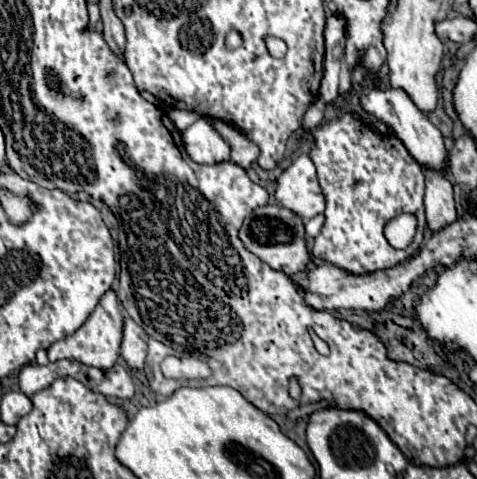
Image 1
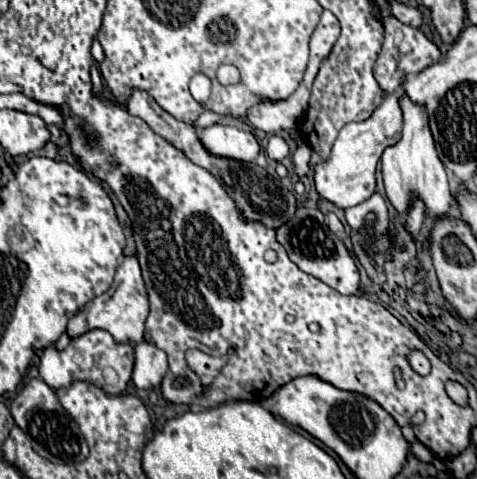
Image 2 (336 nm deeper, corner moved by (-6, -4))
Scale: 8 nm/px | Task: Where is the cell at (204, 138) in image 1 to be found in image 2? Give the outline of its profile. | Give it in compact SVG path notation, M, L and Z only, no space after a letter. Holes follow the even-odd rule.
M214 124L200 132L200 142L212 156L256 162L260 146L252 132L240 130L230 124Z

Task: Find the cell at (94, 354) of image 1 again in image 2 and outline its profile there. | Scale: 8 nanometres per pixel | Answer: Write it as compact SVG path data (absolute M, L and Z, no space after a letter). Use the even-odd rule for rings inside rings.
M128 256L118 266L112 288L106 294L88 302L78 314L74 314L68 320L66 334L70 338L78 338L90 330L100 328L100 330L110 332L118 344L130 344L130 342L136 344L136 342L144 340L146 316L148 316L148 298L146 298L146 288L144 288L142 276L140 276L140 266L138 266L138 260L134 256Z

